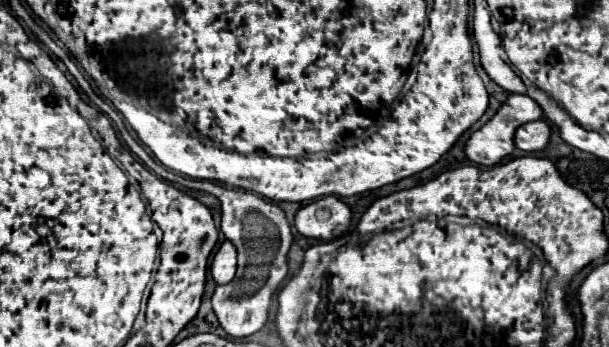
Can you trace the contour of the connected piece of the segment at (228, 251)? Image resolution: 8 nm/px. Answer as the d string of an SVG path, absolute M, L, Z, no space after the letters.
M227 240L221 244L219 252L211 264L211 276L217 284L229 284L237 270L237 248Z

